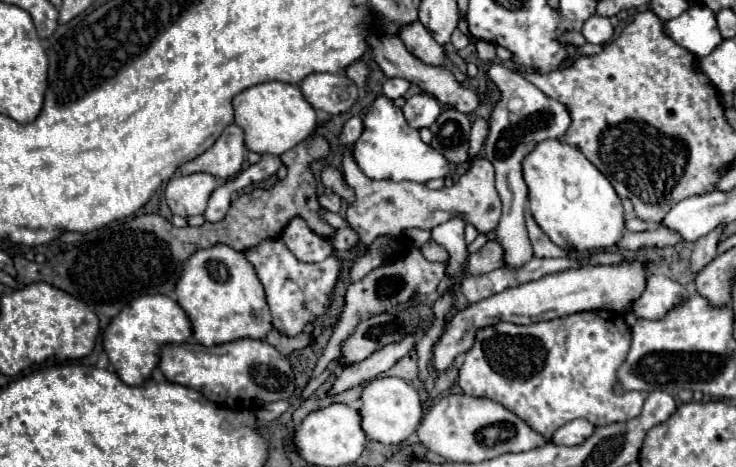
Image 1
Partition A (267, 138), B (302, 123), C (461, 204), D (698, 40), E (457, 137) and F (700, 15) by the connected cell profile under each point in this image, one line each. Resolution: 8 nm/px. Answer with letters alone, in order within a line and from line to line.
A B
C
D F
E

